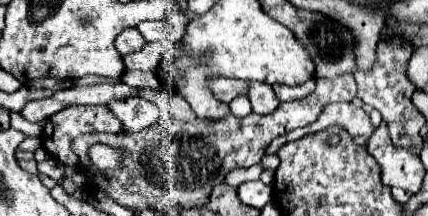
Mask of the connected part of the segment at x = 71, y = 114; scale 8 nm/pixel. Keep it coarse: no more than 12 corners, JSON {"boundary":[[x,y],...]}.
{"boundary":[[69,106],[49,118],[43,146],[77,166],[77,136],[123,132],[107,106]]}

